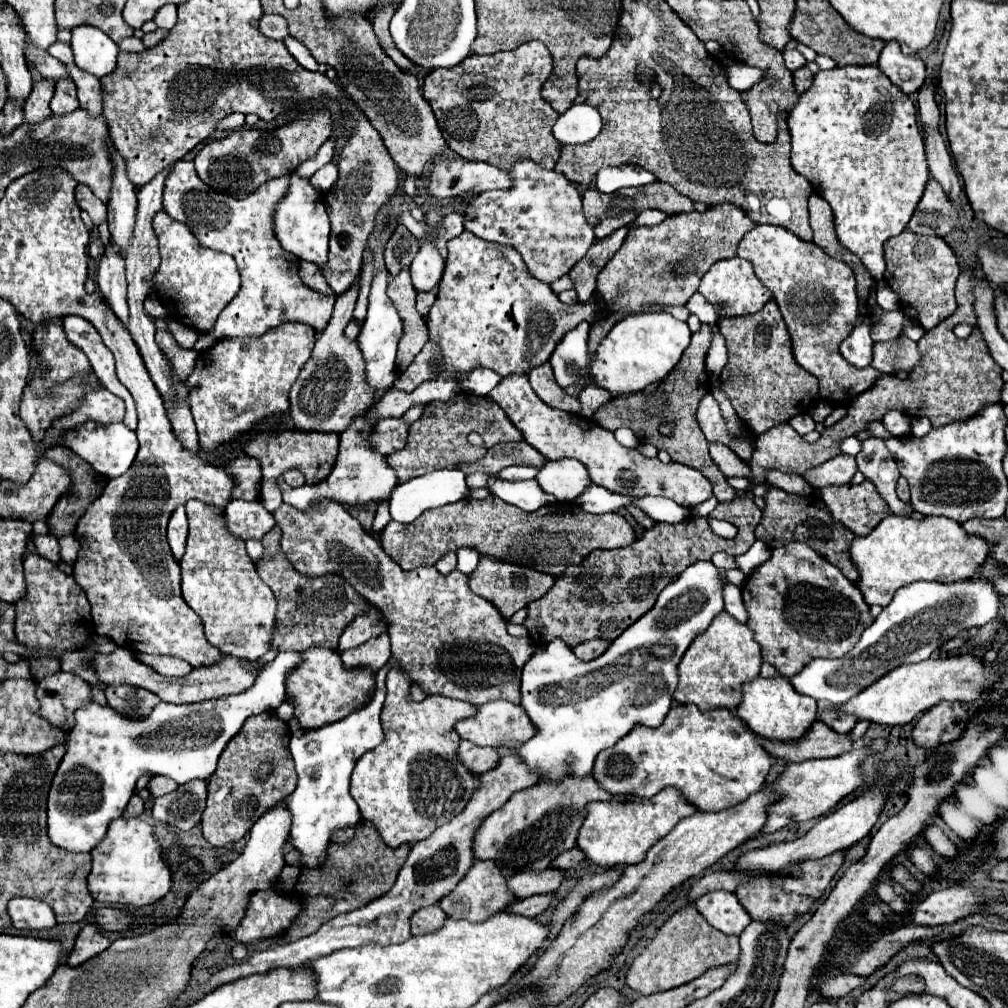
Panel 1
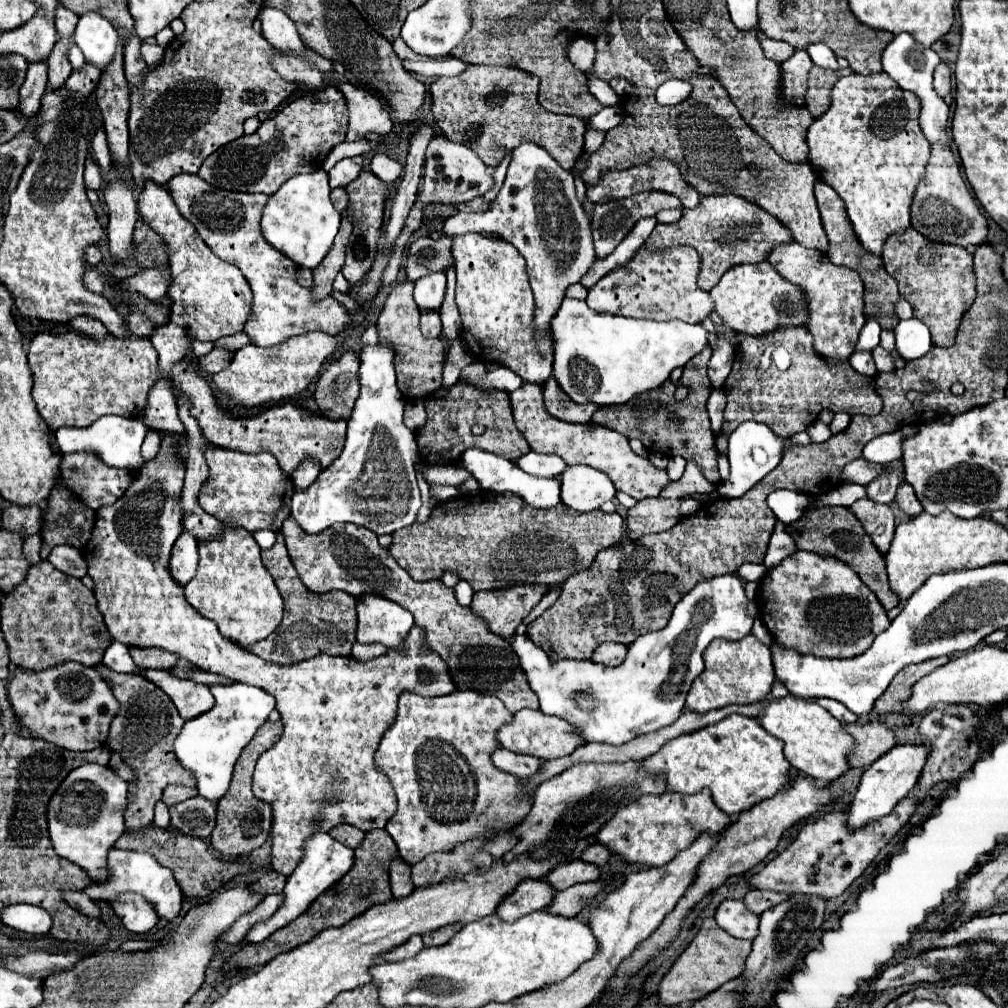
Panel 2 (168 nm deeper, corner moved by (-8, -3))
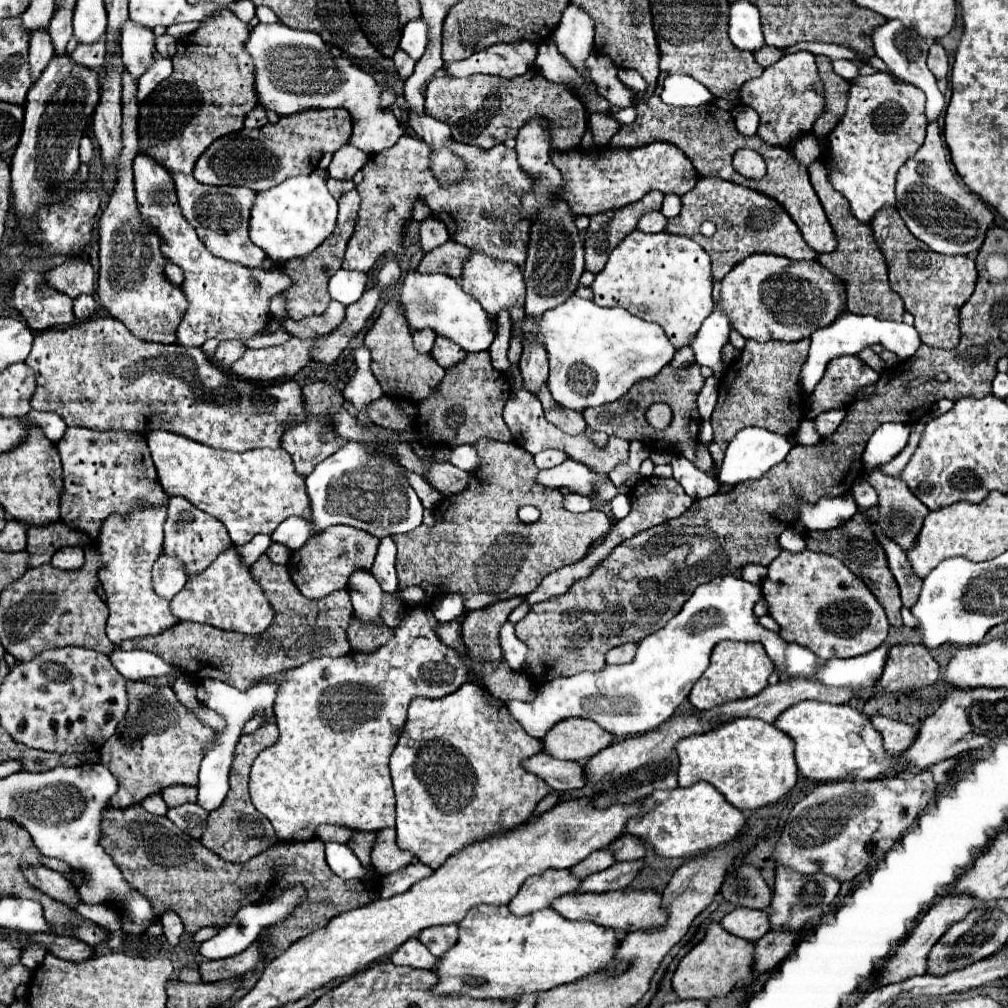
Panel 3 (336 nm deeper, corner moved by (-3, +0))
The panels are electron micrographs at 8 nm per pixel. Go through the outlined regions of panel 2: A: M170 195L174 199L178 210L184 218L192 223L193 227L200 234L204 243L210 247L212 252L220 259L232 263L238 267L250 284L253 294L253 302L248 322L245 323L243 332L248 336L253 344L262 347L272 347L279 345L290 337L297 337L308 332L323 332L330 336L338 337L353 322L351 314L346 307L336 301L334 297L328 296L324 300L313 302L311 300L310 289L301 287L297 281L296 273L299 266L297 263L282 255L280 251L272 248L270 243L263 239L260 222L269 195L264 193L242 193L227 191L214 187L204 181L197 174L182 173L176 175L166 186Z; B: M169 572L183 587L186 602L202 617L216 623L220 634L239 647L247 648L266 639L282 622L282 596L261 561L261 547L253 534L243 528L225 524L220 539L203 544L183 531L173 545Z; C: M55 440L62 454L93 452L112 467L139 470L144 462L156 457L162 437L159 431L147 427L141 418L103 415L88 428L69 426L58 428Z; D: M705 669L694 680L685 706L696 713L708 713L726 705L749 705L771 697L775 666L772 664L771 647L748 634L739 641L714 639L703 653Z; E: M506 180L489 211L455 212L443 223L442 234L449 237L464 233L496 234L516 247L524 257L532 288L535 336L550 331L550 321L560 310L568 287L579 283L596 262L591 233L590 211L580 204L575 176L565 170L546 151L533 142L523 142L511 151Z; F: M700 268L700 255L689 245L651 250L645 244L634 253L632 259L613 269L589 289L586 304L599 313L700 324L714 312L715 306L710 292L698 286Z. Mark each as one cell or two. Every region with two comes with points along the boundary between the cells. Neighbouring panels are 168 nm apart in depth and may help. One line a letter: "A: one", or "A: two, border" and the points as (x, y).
A: one
B: two, border (199, 544), (198, 564), (195, 573), (183, 587)
C: two, border (151, 430), (143, 438), (140, 446), (140, 454), (145, 461)
D: one
E: one
F: one

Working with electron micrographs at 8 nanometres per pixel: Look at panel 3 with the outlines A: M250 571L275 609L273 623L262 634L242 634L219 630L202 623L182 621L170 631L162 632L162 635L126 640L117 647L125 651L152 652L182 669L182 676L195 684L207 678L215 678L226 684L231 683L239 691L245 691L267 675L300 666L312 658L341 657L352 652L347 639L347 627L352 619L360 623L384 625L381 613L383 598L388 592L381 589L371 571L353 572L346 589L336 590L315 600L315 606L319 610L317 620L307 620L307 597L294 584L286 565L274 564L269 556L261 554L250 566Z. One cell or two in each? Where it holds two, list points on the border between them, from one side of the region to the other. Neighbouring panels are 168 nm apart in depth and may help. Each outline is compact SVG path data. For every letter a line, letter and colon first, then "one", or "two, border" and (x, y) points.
A: two, border (346, 588), (351, 603), (354, 618)

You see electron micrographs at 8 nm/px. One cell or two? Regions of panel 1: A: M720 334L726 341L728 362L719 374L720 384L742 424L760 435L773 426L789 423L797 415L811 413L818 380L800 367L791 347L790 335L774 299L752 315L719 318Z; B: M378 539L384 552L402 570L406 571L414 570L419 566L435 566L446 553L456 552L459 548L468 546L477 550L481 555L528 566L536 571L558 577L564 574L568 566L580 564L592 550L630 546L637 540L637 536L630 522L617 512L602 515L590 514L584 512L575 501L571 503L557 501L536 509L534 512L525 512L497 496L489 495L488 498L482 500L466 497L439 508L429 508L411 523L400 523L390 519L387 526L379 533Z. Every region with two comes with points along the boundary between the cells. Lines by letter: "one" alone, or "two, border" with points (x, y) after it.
A: one
B: one

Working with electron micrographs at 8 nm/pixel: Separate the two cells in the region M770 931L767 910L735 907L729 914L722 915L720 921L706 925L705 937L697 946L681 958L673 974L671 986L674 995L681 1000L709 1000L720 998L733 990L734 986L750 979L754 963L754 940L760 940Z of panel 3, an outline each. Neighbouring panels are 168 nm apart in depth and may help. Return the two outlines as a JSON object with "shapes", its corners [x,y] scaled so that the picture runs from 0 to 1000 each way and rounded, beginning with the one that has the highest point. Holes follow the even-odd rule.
{"shapes":[[[[737,899],[729,900],[723,907],[716,908],[716,912],[711,916],[719,924],[745,935],[754,933],[764,924],[761,903],[751,903]]],[[[710,914],[702,916],[697,933],[676,950],[668,966],[666,978],[669,987],[676,992],[697,992],[701,995],[705,991],[718,988],[728,978],[744,971],[747,947],[747,935],[719,924]]]]}

